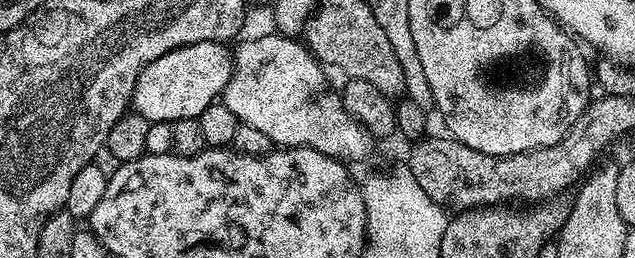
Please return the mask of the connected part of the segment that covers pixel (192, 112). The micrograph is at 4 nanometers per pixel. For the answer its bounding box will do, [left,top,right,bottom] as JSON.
[131,42,234,122]

